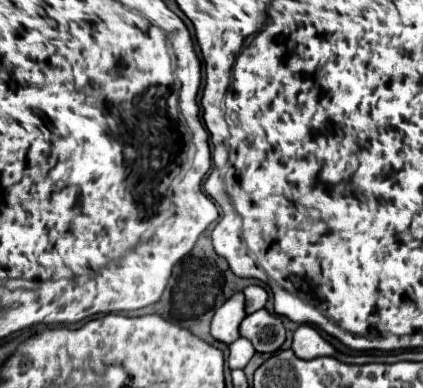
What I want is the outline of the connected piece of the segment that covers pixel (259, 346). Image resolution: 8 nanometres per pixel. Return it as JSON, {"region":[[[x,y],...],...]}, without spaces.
{"region":[[[259,309],[241,321],[241,337],[247,337],[259,353],[275,353],[285,341],[285,327],[279,315]]]}

